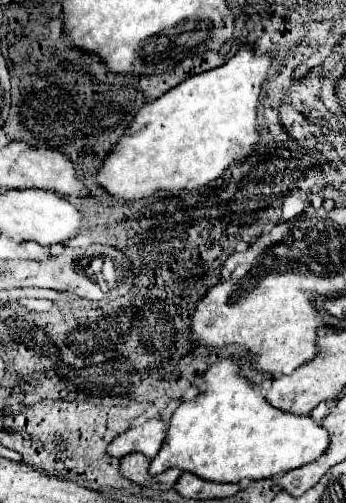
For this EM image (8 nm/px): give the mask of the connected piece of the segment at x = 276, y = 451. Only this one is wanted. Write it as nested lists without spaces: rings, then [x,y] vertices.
[[[236,354],[218,360],[204,374],[206,390],[190,402],[182,402],[168,422],[168,434],[162,450],[150,462],[150,474],[162,474],[168,468],[180,468],[184,472],[198,474],[200,478],[212,482],[240,482],[240,480],[260,480],[282,476],[302,464],[314,462],[330,444],[328,430],[312,420],[312,416],[298,416],[274,408],[256,386],[240,374],[240,358]]]

